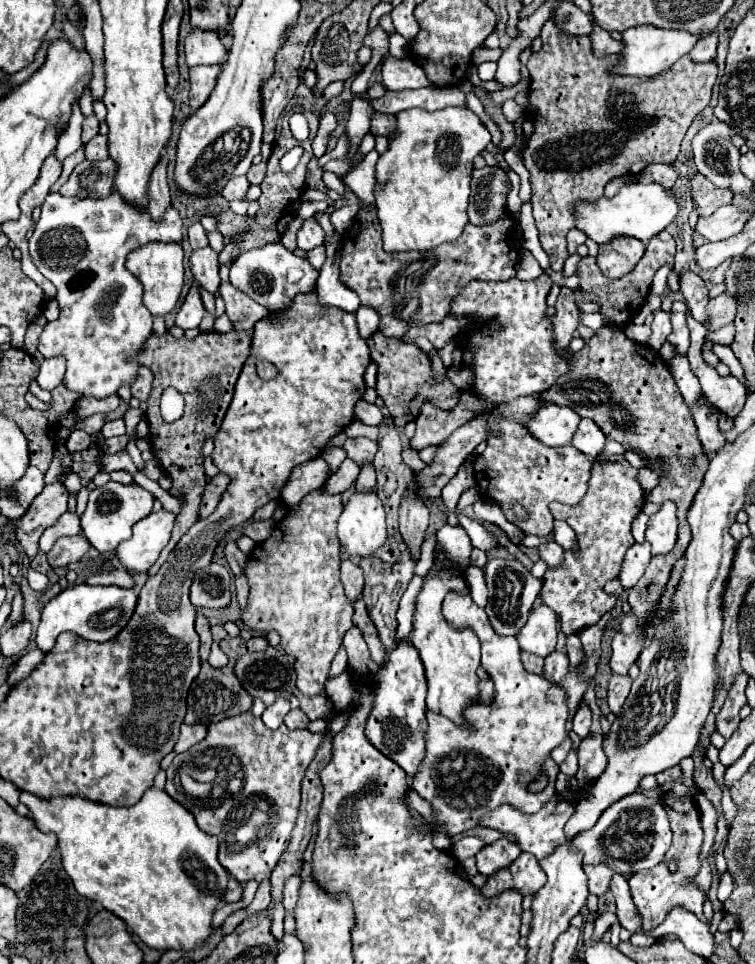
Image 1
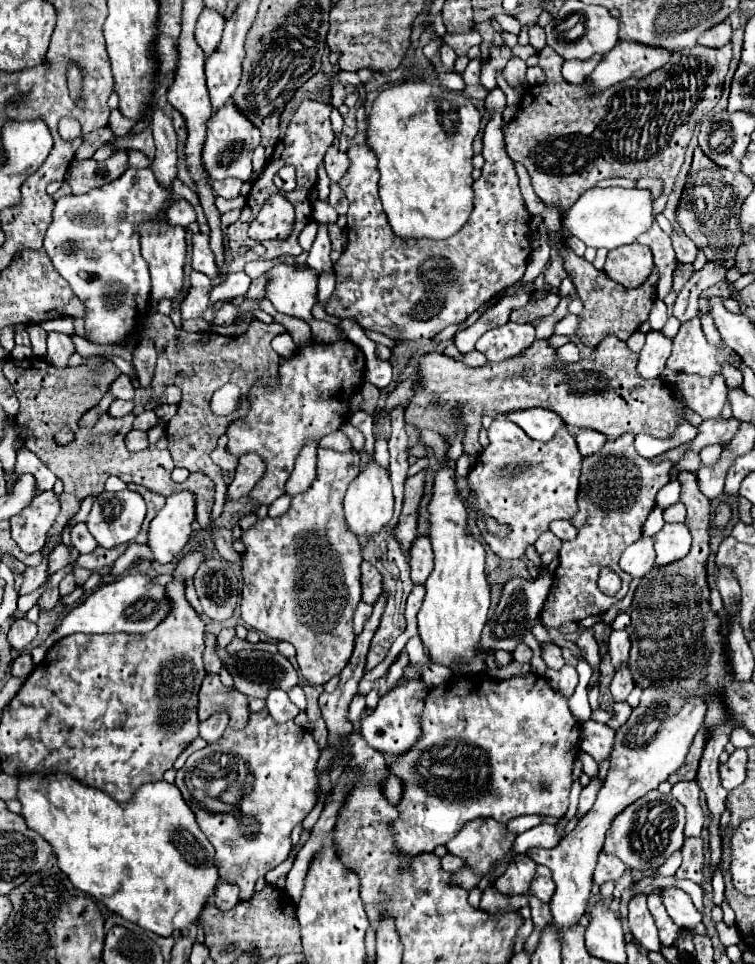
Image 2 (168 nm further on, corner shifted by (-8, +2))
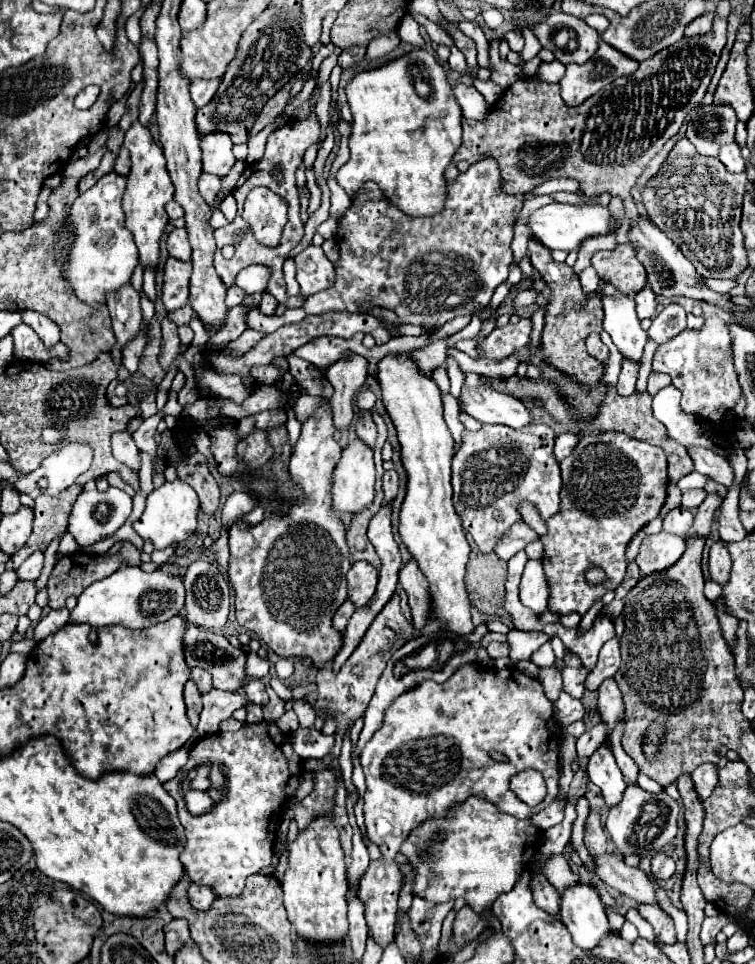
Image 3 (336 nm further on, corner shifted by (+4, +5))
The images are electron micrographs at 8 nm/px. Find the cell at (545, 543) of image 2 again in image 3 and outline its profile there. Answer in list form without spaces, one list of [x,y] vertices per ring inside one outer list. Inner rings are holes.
[[[519,521],[519,523],[513,523],[513,527],[509,529],[509,533],[505,533],[501,539],[499,539],[499,543],[495,545],[495,555],[499,557],[499,559],[503,559],[503,561],[507,561],[507,559],[511,559],[517,551],[521,551],[521,549],[525,549],[525,545],[527,543],[531,543],[531,541],[535,541],[537,539],[537,535],[529,529],[529,525],[525,525],[523,521]]]

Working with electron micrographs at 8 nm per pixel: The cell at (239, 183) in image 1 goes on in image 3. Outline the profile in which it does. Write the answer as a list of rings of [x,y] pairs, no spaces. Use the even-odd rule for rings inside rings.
[[[201,173],[199,177],[199,193],[207,203],[213,203],[217,191],[221,187],[221,179],[217,175],[209,175],[209,173]]]

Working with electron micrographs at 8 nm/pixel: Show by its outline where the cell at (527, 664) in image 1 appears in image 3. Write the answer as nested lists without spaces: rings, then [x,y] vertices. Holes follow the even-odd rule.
[[[493,641],[493,643],[487,645],[487,653],[489,653],[493,659],[497,659],[497,657],[507,657],[507,655],[509,655],[509,645],[507,645],[507,643],[497,643],[497,641]]]

